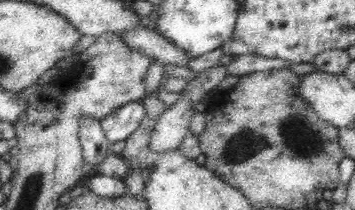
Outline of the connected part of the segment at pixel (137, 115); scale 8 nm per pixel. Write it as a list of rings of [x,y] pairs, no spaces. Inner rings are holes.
[[[130,102],[120,109],[109,113],[107,117],[101,119],[101,127],[105,130],[105,136],[111,143],[125,141],[137,131],[141,121],[145,119],[145,107],[140,102]]]

